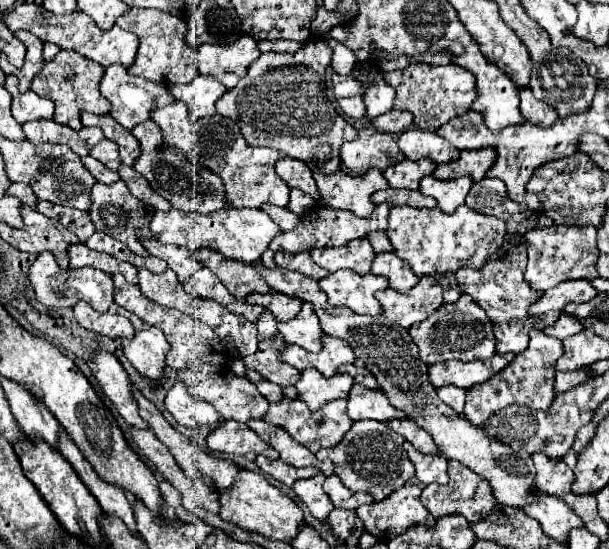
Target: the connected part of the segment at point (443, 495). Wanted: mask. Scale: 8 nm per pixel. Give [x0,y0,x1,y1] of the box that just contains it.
[420,461,496,523]

